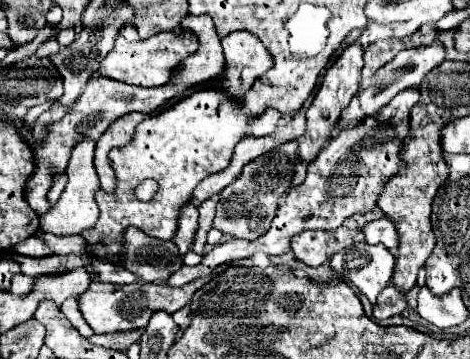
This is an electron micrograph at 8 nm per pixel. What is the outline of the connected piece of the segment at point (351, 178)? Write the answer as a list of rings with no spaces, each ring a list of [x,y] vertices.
[[[408,89],[396,95],[376,117],[368,117],[362,125],[344,129],[336,139],[332,139],[308,165],[306,179],[300,187],[292,189],[280,203],[278,213],[270,231],[266,231],[256,241],[232,239],[228,243],[214,245],[202,263],[196,267],[182,267],[176,271],[168,285],[186,285],[200,277],[210,275],[218,265],[234,263],[254,253],[262,251],[266,255],[282,255],[290,249],[290,237],[306,229],[338,229],[350,215],[366,213],[376,207],[376,199],[382,193],[384,183],[404,167],[400,161],[402,141],[408,135],[408,113],[414,103],[418,103],[418,89]]]

